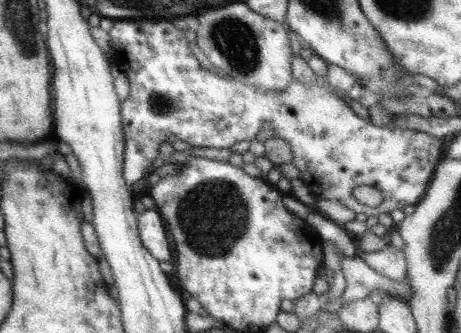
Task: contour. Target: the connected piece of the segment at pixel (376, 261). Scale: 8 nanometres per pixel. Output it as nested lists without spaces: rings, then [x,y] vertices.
[[[387,245],[379,252],[357,252],[357,255],[364,260],[364,263],[380,275],[402,282],[406,275],[405,257],[402,250]]]

